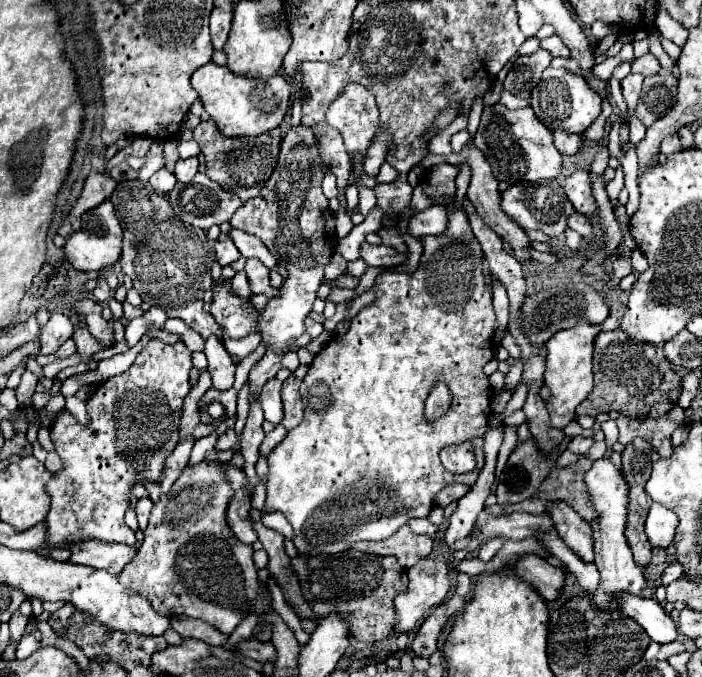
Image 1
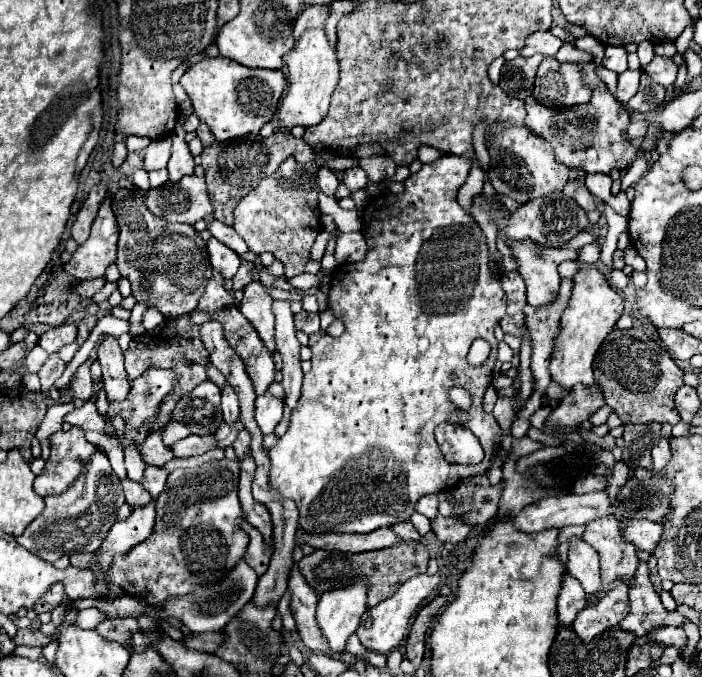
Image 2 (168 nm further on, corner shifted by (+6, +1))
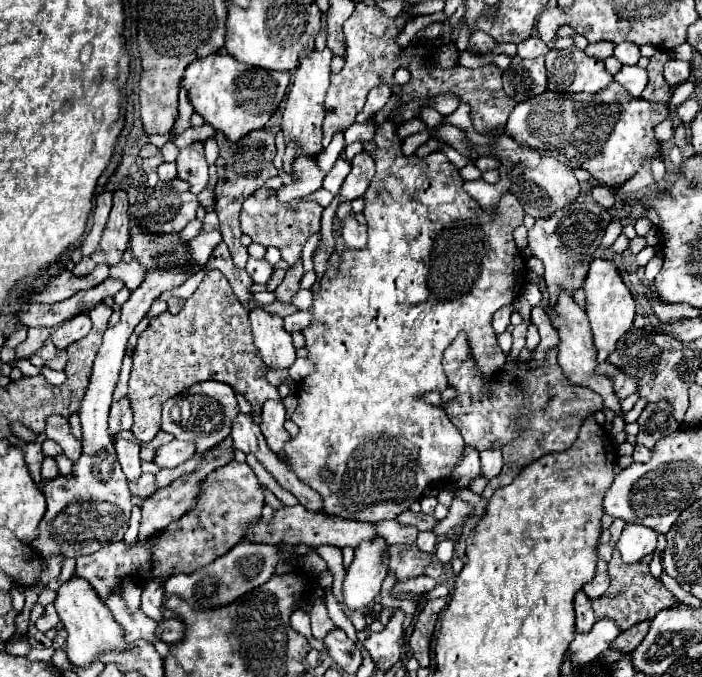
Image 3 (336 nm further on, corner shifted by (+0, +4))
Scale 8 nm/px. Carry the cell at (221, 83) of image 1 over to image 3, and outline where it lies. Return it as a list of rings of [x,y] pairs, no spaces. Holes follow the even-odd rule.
[[[226,52],[210,54],[208,58],[194,60],[182,78],[182,86],[188,90],[194,110],[216,130],[224,132],[230,142],[238,142],[252,130],[264,128],[270,116],[276,112],[280,100],[290,84],[288,72],[272,72],[258,66],[242,64]]]

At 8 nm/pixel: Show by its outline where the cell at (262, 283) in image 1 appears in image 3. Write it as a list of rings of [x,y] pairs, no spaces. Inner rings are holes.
[[[262,308],[250,310],[252,338],[266,368],[290,368],[296,360],[292,336],[284,332],[282,318],[264,312]]]

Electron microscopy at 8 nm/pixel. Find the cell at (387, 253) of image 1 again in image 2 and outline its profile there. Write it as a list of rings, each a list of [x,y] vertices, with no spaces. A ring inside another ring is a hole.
[[[340,233],[336,239],[336,261],[342,263],[356,263],[362,261],[368,253],[368,245],[362,233]]]

